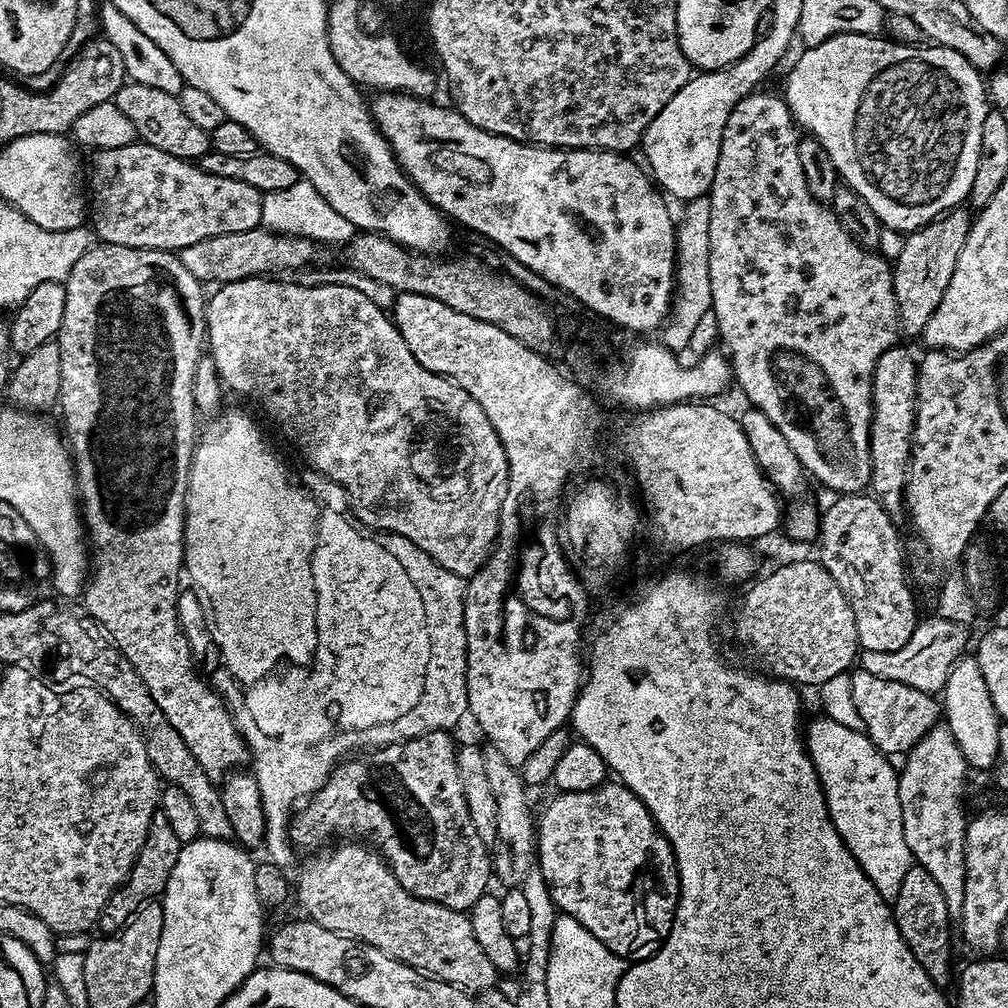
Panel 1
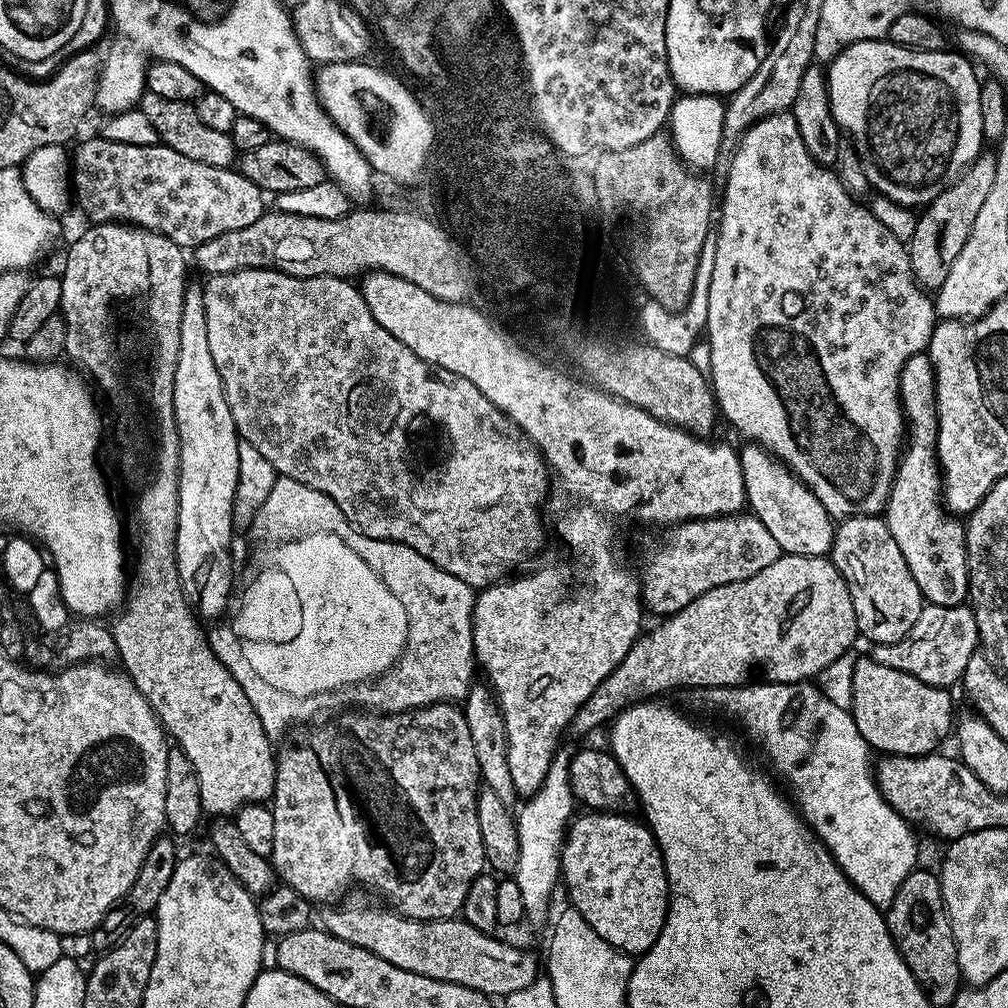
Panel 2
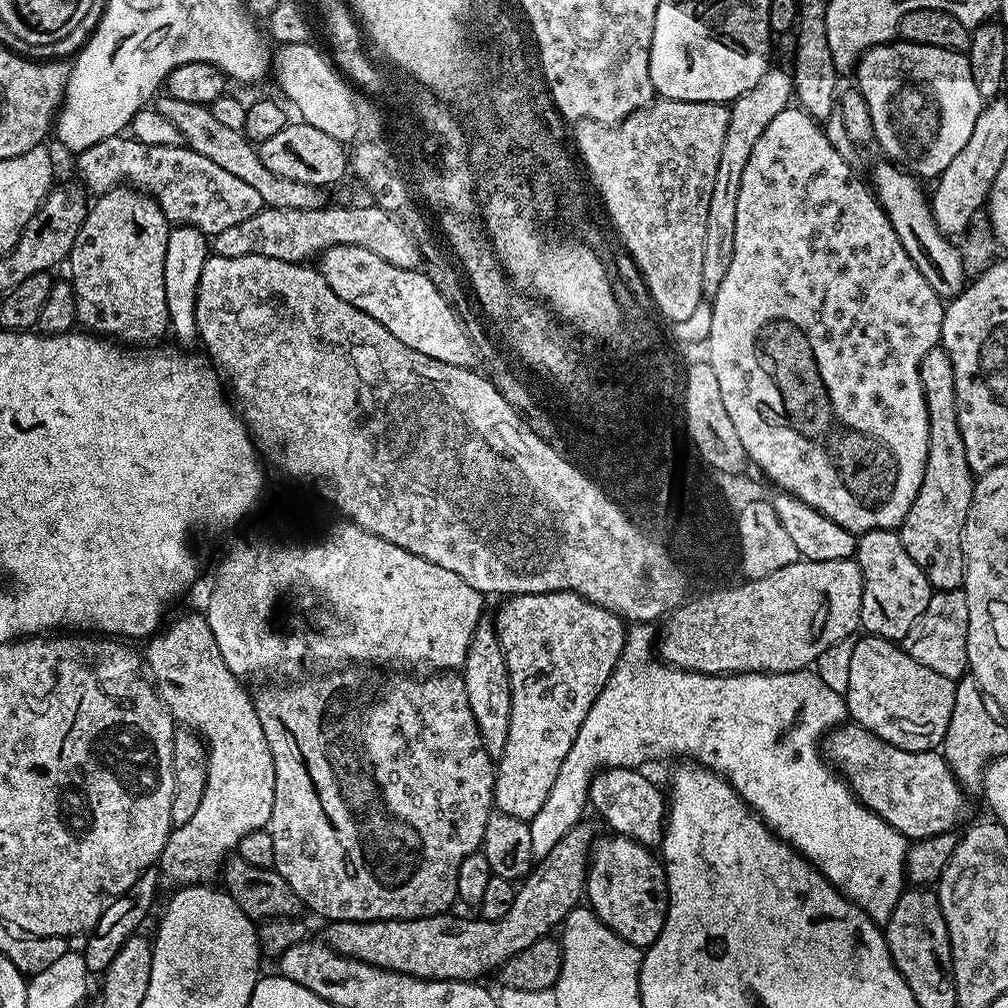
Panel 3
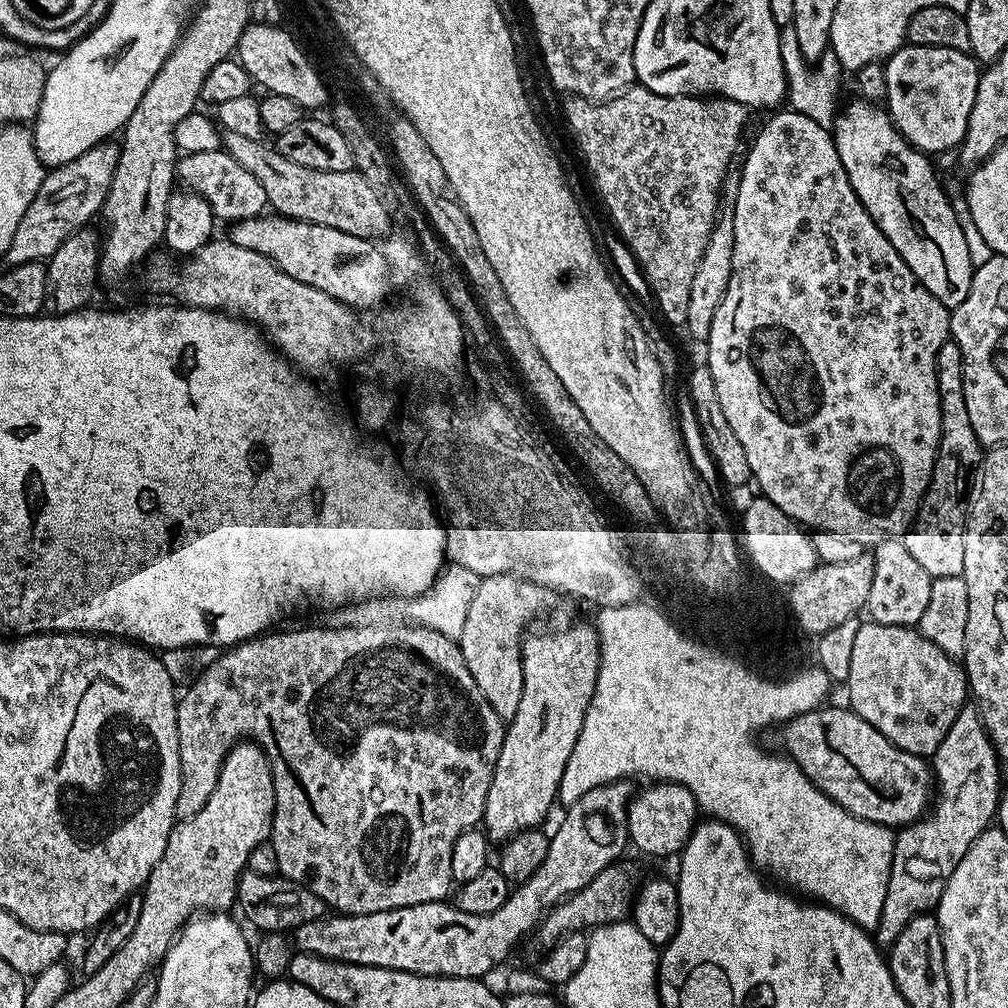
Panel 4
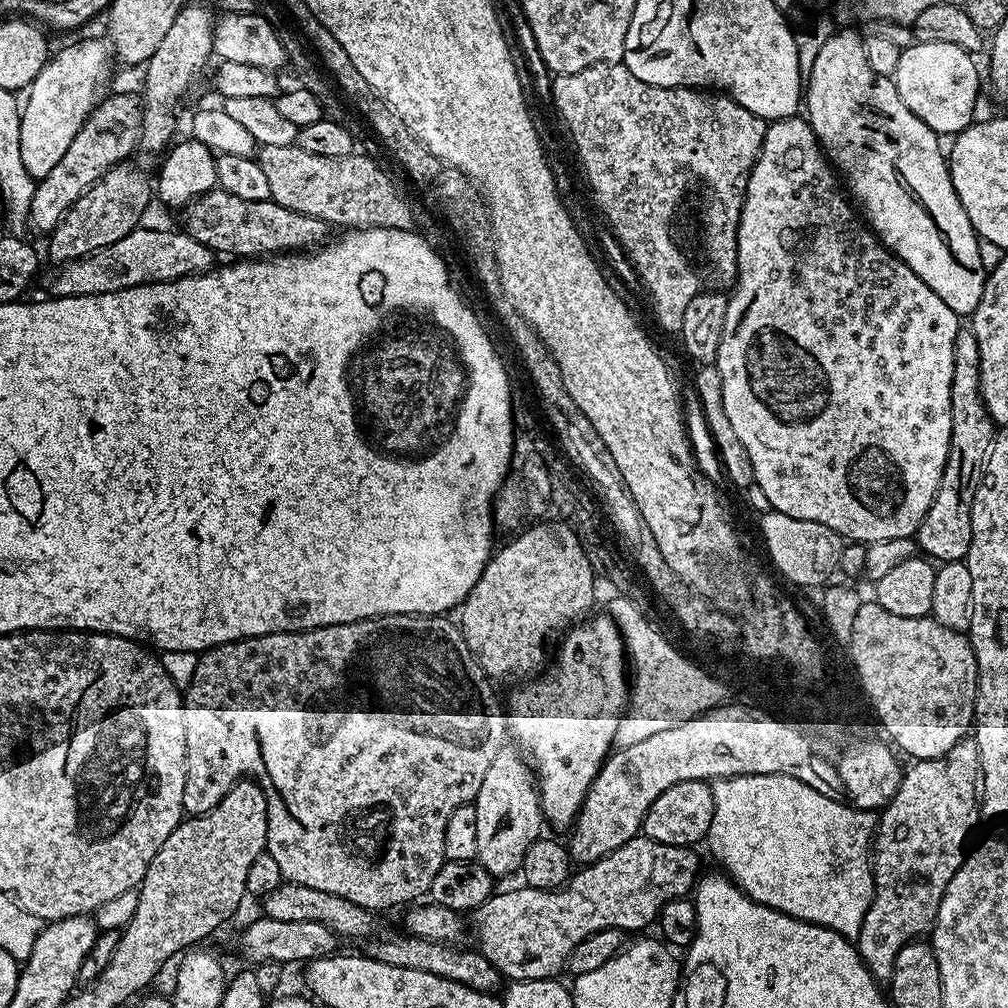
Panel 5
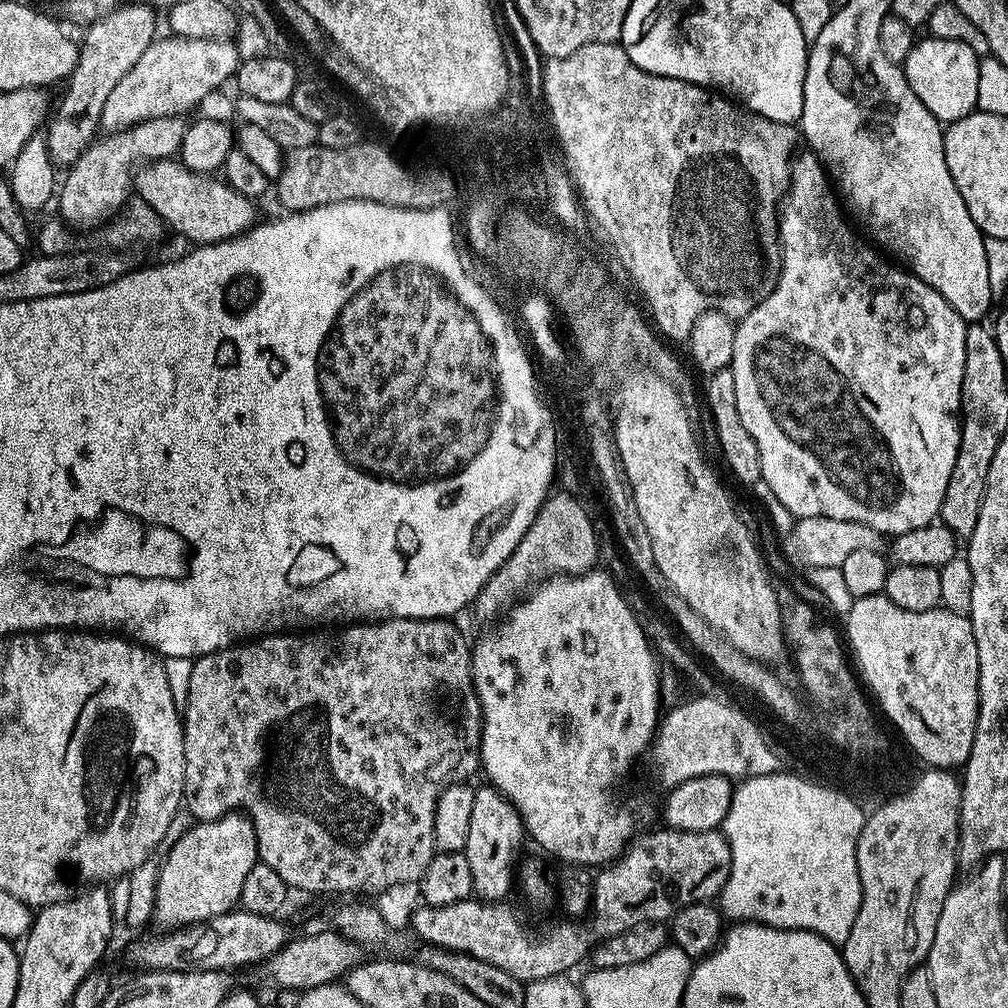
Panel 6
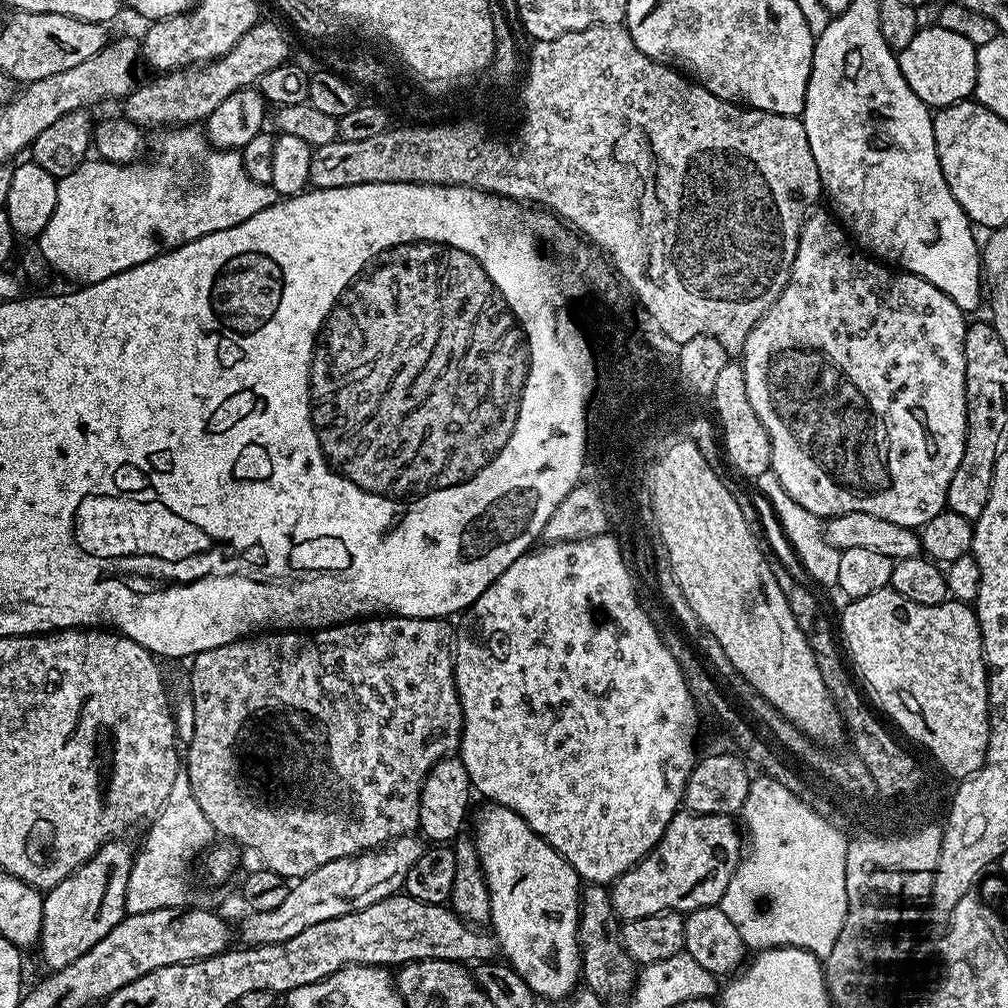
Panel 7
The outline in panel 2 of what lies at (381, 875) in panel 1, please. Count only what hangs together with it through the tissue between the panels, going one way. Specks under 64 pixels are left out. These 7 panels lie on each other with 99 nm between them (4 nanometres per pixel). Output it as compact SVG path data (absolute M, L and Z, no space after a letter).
M351 896L323 909L324 931L342 938L342 942L354 942L354 946L362 946L362 950L370 950L370 954L378 954L378 958L402 970L442 982L454 982L458 986L478 990L489 998L503 998L530 986L541 971L541 961L540 964L536 961L534 953L523 952L512 944L503 944L495 940L495 935L479 932L462 918L412 920L375 899Z

